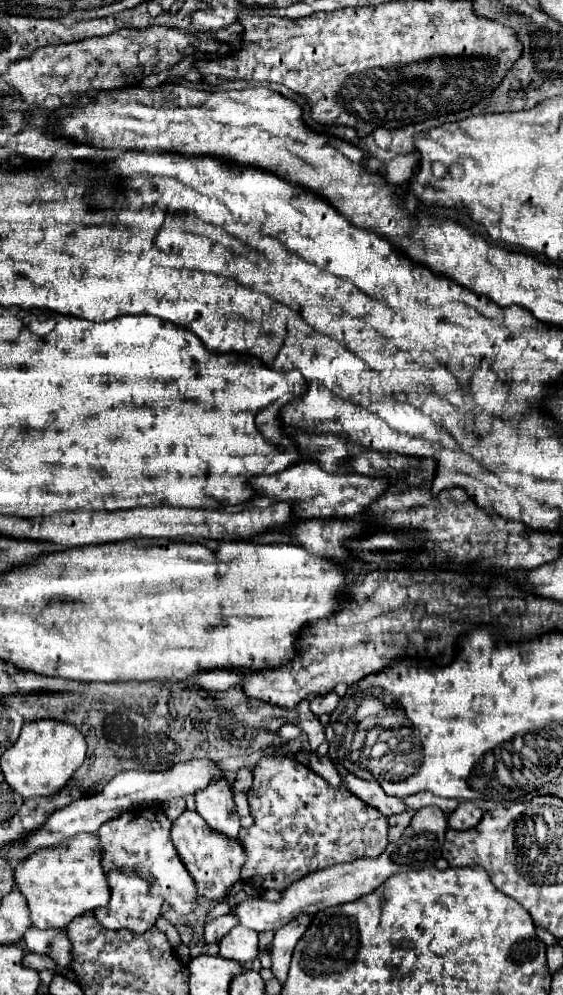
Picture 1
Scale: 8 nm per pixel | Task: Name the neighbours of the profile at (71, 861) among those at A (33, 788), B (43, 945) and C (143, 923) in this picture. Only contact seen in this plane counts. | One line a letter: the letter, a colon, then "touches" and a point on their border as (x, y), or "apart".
A: apart
B: touches (47, 928)
C: touches (109, 894)

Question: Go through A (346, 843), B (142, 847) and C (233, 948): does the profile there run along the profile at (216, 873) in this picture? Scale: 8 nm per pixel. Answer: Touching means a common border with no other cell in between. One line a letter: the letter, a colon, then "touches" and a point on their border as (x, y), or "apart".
A: touches (245, 857)
B: touches (182, 861)
C: apart

